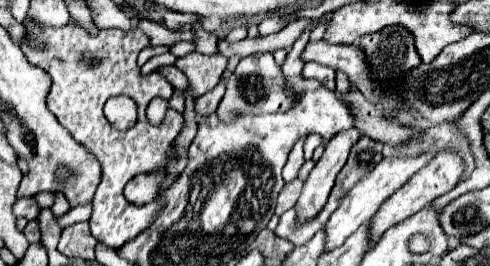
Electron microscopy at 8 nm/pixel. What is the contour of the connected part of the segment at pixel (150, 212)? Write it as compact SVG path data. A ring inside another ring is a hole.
M25 18L23 20L23 26L25 26L25 38L21 40L21 50L23 54L27 56L29 64L31 66L37 66L37 68L43 68L49 78L51 78L51 90L47 94L47 108L55 114L55 118L59 120L59 124L63 124L65 130L69 130L69 134L79 142L83 144L91 154L95 154L95 158L99 158L101 166L103 166L103 180L95 192L95 202L93 202L93 216L91 216L91 228L93 228L93 236L113 248L113 250L119 250L121 246L125 246L129 240L133 240L137 234L141 234L143 230L147 230L153 220L157 218L159 210L163 208L163 192L181 176L181 172L185 170L187 166L187 158L177 158L175 156L175 150L173 150L173 144L175 144L175 138L179 136L179 132L183 130L185 122L183 122L183 116L177 114L175 110L167 108L167 114L163 118L163 122L159 126L153 126L149 124L147 116L145 116L145 110L147 110L147 104L155 98L155 96L161 96L163 100L169 100L171 94L173 94L173 86L167 82L165 76L161 76L159 72L153 72L149 76L141 76L141 70L137 66L137 56L143 48L149 46L149 36L139 28L139 26L131 26L129 32L125 30L119 30L119 28L107 28L107 30L99 30L97 36L91 36L87 32L87 28L83 28L81 24L75 24L75 22L69 22L61 28L49 28L49 26L43 26L35 20L29 20ZM111 96L129 96L131 100L135 100L137 104L137 124L131 128L131 130L115 130L107 118L103 116L103 106L105 102L111 98ZM157 170L165 170L167 174L167 180L165 184L161 186L161 190L157 192L157 196L153 198L153 202L145 204L145 206L135 206L135 204L129 204L123 196L123 188L125 184L137 176L137 174L151 174L151 172L157 172Z

